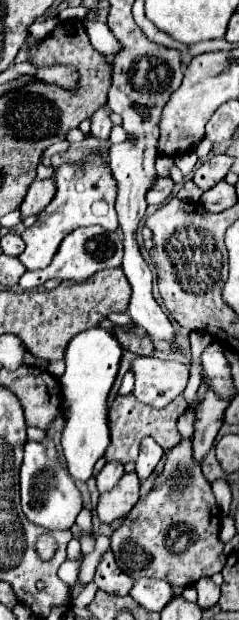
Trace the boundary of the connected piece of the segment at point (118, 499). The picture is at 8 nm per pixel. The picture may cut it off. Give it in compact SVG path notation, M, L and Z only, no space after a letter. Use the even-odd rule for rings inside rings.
M134 472L124 474L122 482L106 494L100 494L100 502L96 508L96 514L100 522L112 524L118 518L124 518L138 502L140 498L140 480Z

